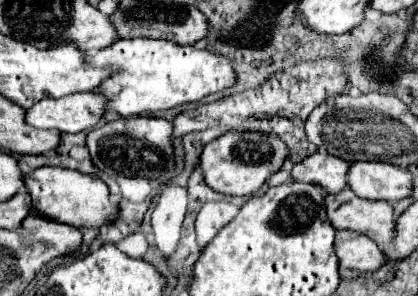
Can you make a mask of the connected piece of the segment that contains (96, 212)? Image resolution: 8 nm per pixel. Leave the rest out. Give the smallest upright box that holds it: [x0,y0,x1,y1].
[24,168,120,228]

